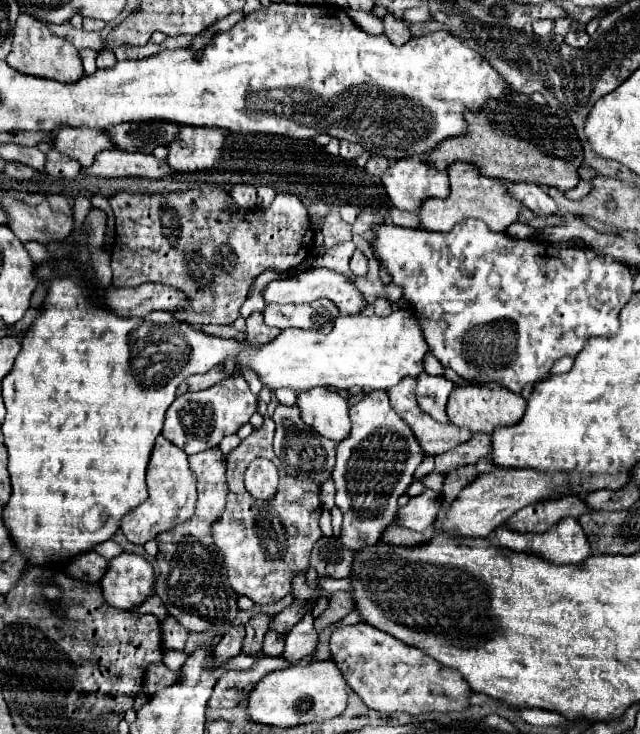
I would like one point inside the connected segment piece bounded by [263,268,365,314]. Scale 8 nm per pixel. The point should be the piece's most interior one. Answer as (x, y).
(315, 283)

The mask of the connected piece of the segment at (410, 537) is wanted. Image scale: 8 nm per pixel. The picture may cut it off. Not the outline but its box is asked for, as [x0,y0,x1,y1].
[381,522,429,546]

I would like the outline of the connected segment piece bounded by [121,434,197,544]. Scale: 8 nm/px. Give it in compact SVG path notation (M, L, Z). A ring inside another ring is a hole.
M161 434L155 440L151 460L146 472L146 481L149 481L149 498L137 506L133 512L121 518L121 530L133 544L145 544L153 540L157 534L173 530L177 524L189 520L195 512L197 490L195 490L195 474L189 468L187 454L165 440Z

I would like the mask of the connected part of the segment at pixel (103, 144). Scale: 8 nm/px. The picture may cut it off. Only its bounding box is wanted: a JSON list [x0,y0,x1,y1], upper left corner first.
[53,126,113,168]

